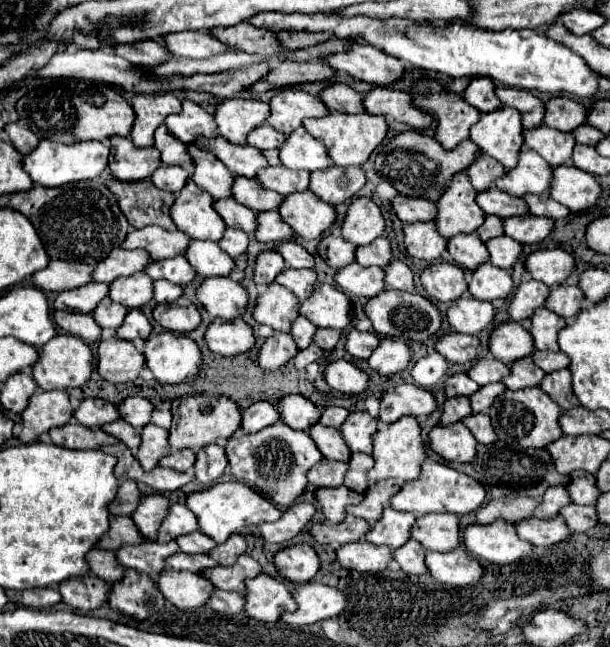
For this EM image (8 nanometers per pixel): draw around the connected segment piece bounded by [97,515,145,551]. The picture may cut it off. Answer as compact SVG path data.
M109 517L109 531L97 541L99 549L119 549L119 545L137 545L145 539L135 531L135 523L131 523L131 517Z

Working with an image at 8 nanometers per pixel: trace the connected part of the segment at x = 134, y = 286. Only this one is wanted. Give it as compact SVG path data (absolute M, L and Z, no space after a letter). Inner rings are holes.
M145 273L119 277L109 283L109 297L129 309L143 307L153 299L153 281Z

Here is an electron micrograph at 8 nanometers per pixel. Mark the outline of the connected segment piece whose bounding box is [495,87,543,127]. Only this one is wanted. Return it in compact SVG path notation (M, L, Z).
M495 87L495 95L503 105L519 109L523 127L535 127L543 121L543 101L535 97L531 91L519 91L513 87Z

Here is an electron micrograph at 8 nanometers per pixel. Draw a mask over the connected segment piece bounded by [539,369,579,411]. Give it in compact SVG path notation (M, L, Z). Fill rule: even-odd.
M567 369L561 371L553 371L547 373L539 385L555 403L559 403L559 407L571 409L577 407L579 401L575 401L575 395L571 395L571 373Z

